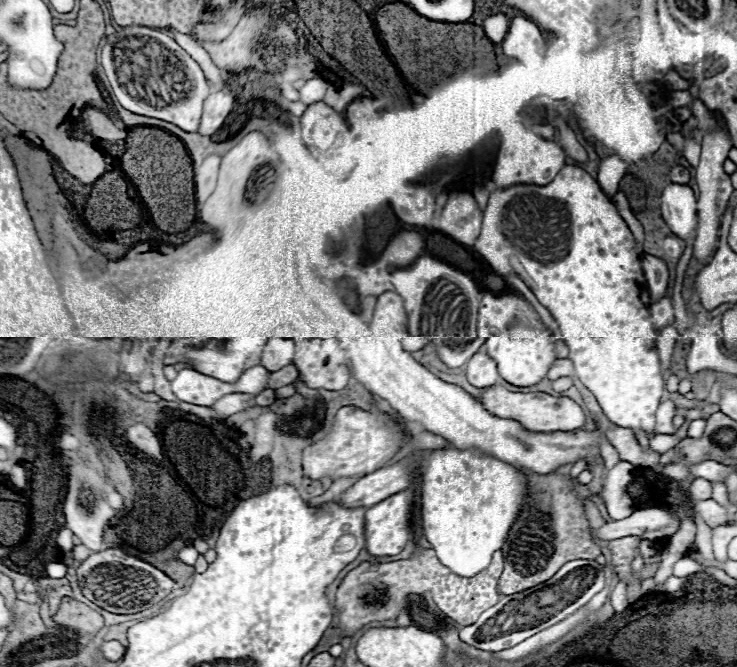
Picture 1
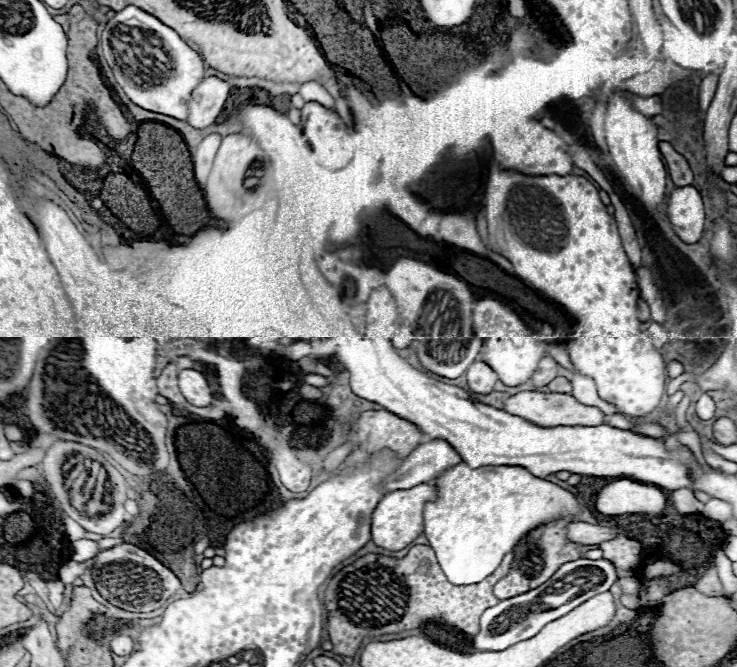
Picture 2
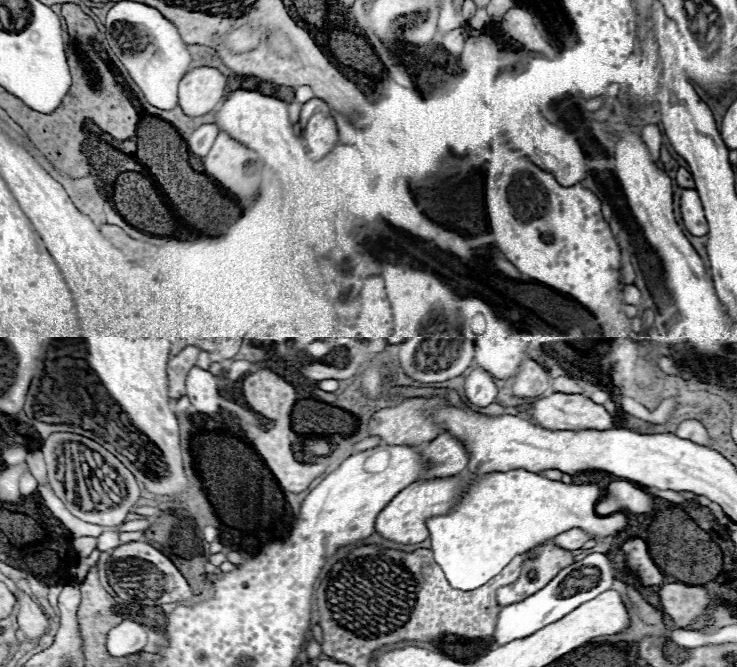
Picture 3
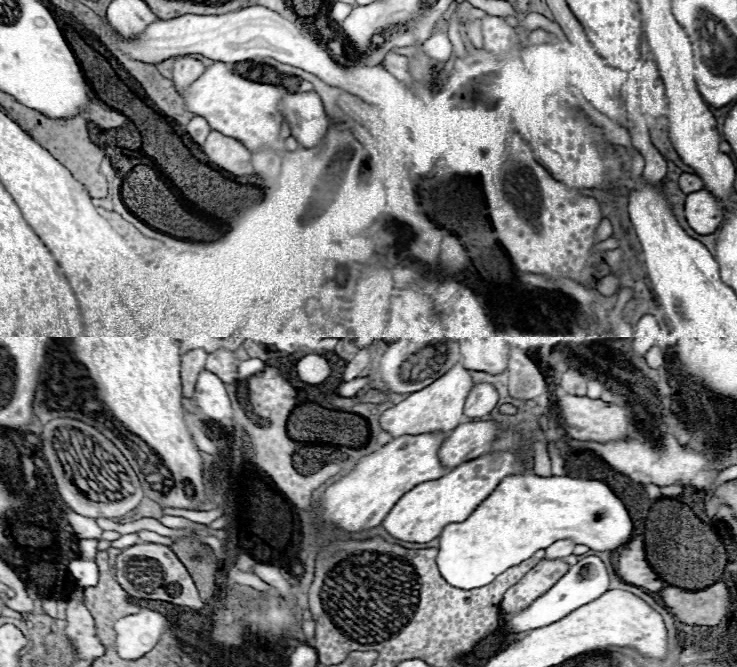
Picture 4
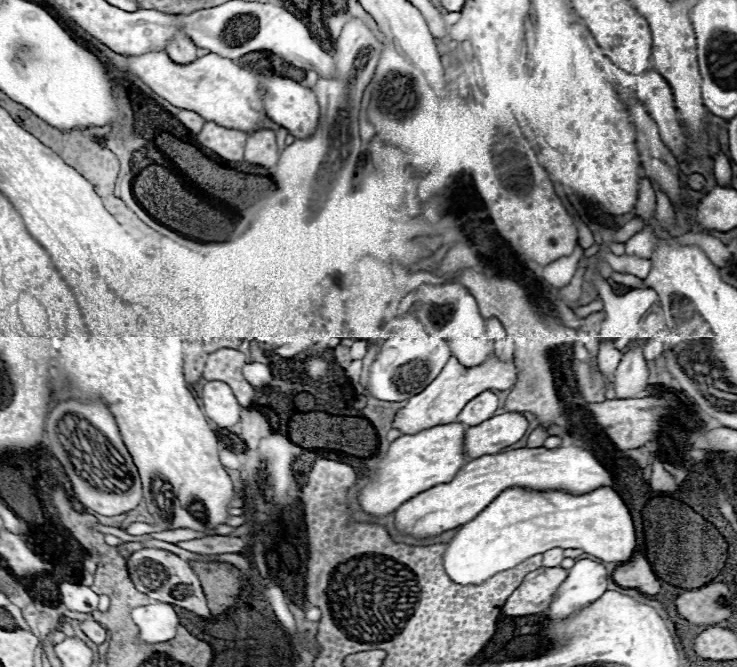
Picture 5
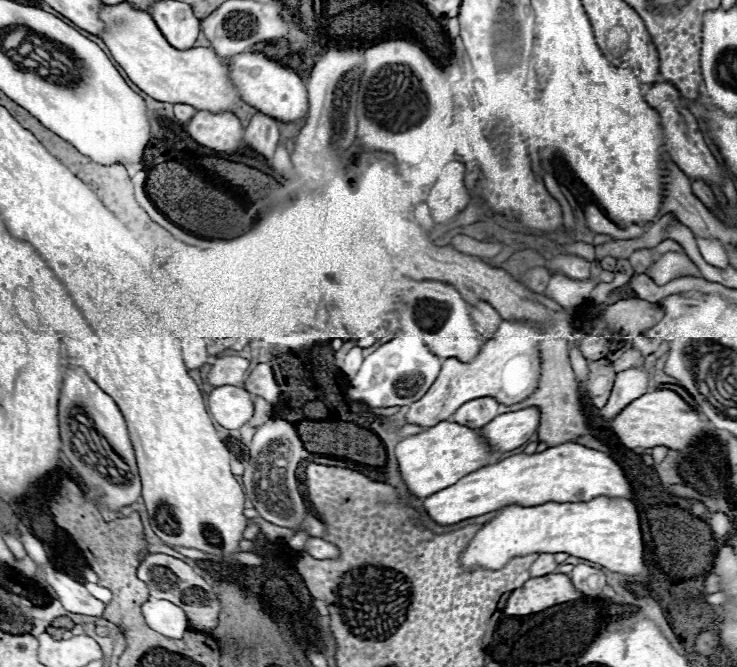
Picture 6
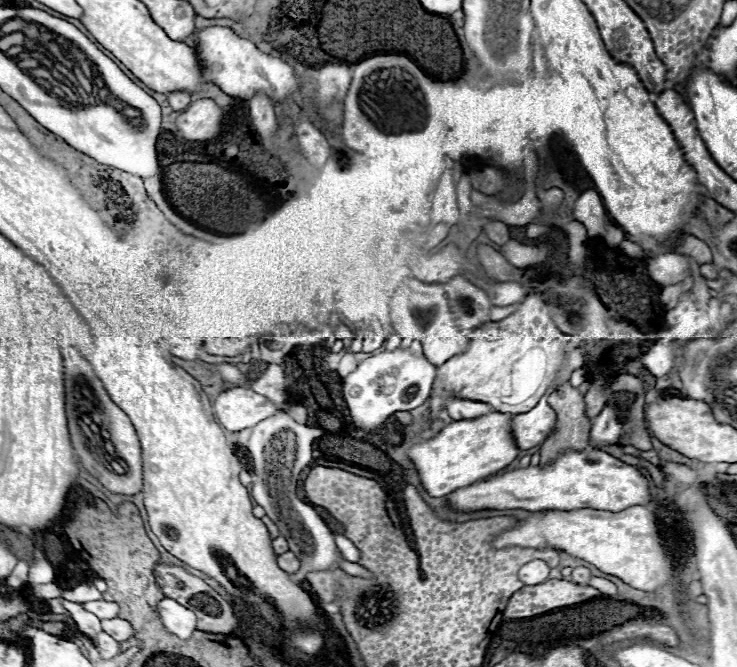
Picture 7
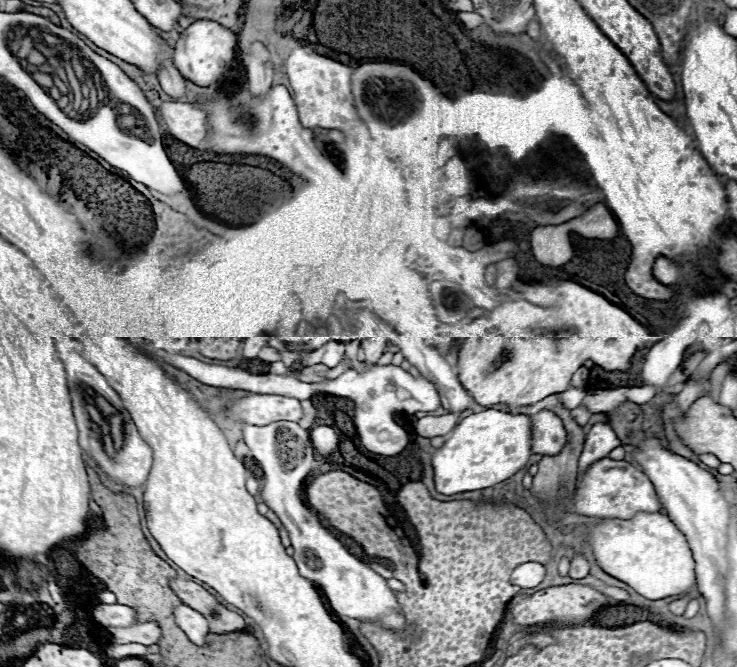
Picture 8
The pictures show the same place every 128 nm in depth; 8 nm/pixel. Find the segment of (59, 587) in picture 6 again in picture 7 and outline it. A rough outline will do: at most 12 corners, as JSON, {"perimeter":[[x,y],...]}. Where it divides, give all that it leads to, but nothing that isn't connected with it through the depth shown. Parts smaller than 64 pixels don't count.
{"perimeter":[[106,600],[82,604],[100,620],[118,618],[120,606]]}

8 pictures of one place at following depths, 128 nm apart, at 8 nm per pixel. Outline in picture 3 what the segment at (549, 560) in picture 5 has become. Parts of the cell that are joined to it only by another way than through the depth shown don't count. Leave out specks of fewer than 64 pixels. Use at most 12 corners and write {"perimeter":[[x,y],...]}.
{"perimeter":[[580,528],[558,534],[552,540],[562,550],[578,550],[586,540]]}

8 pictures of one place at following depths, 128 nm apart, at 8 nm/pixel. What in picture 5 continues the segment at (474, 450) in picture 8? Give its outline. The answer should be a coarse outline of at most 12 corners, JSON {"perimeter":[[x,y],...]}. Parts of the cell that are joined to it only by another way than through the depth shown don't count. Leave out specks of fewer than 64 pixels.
{"perimeter":[[462,424],[394,440],[358,494],[386,516],[408,498],[452,482]]}

